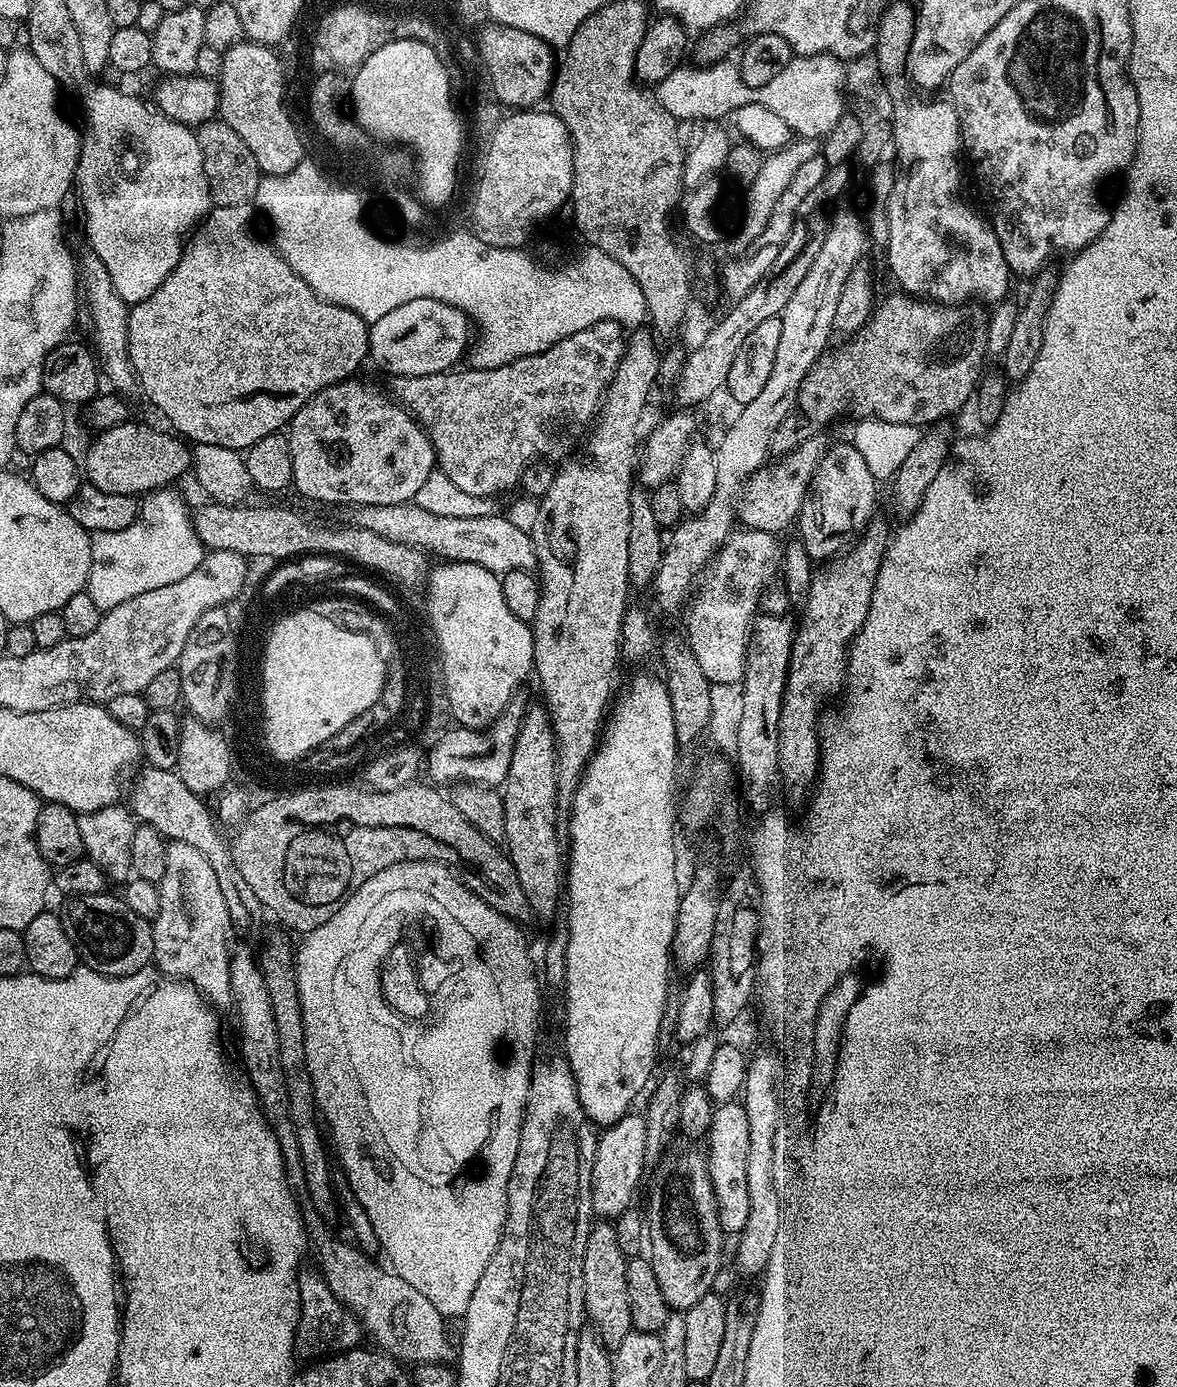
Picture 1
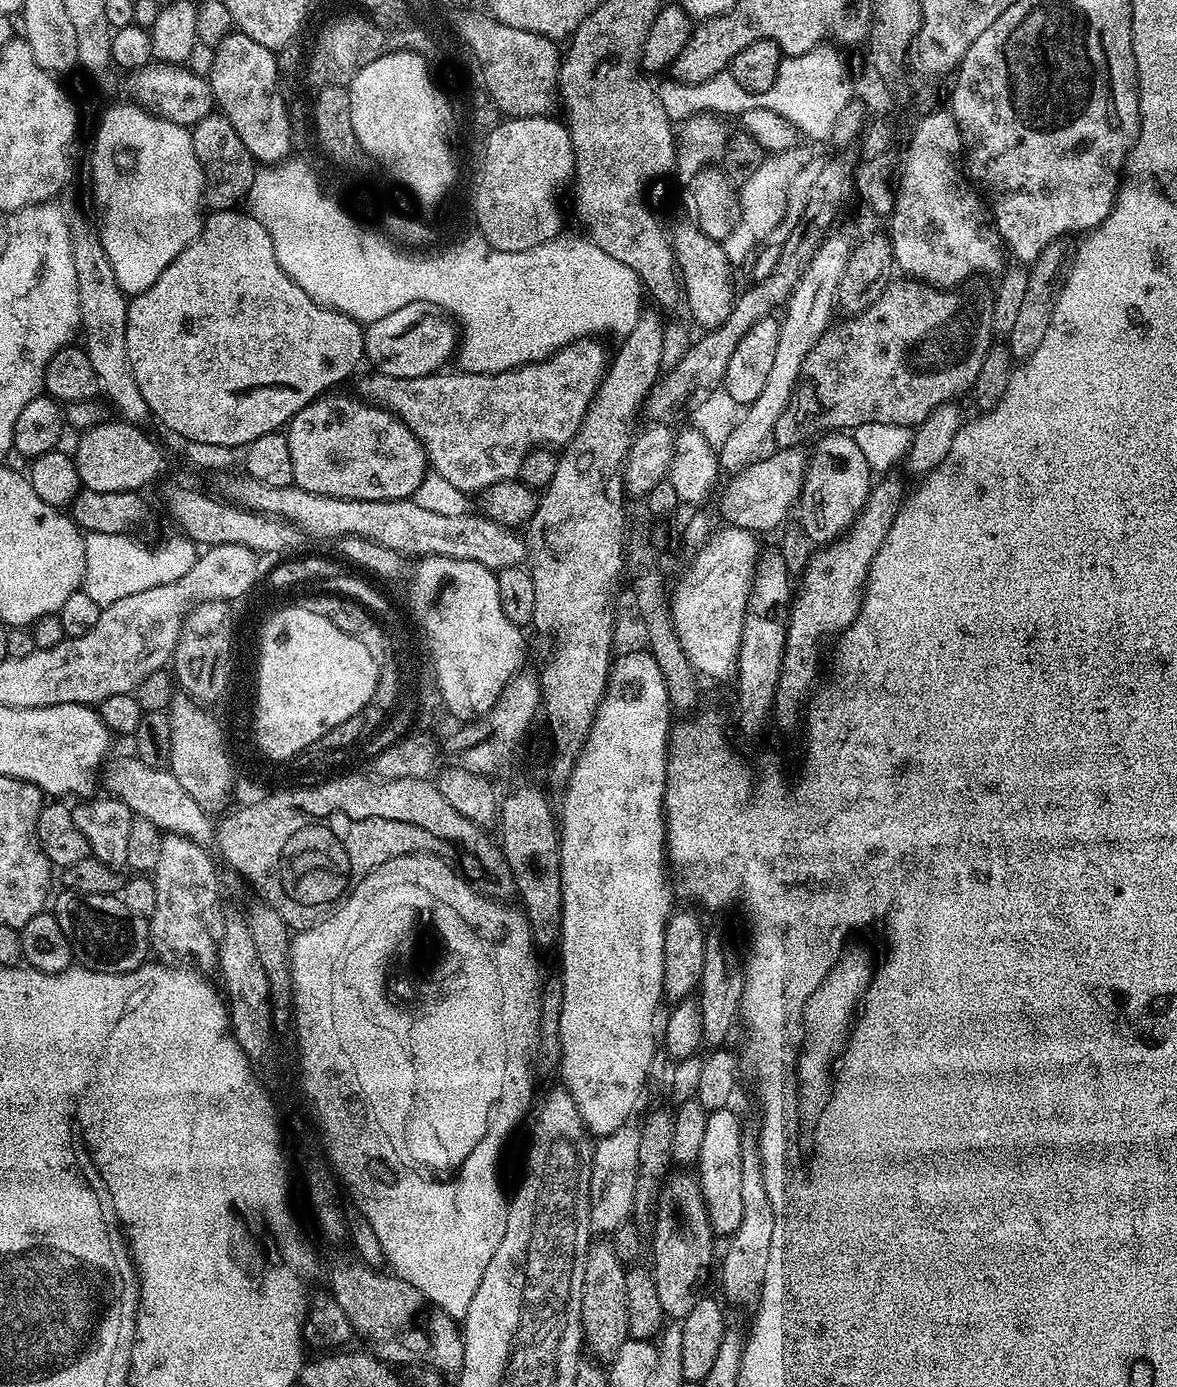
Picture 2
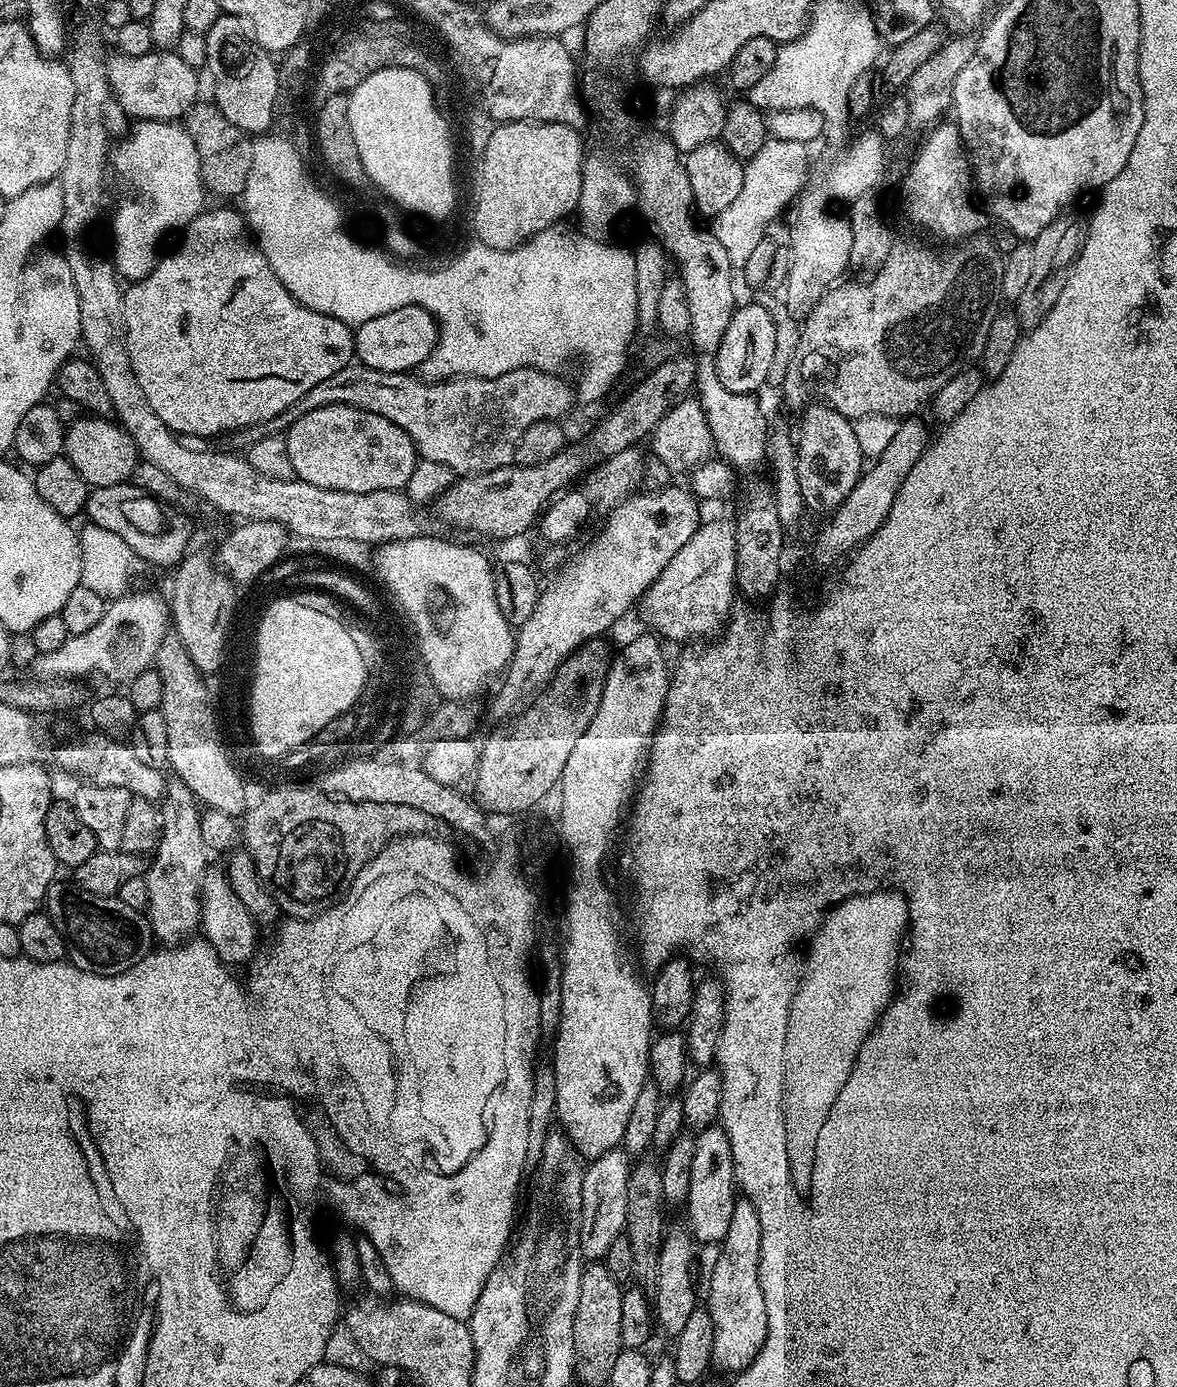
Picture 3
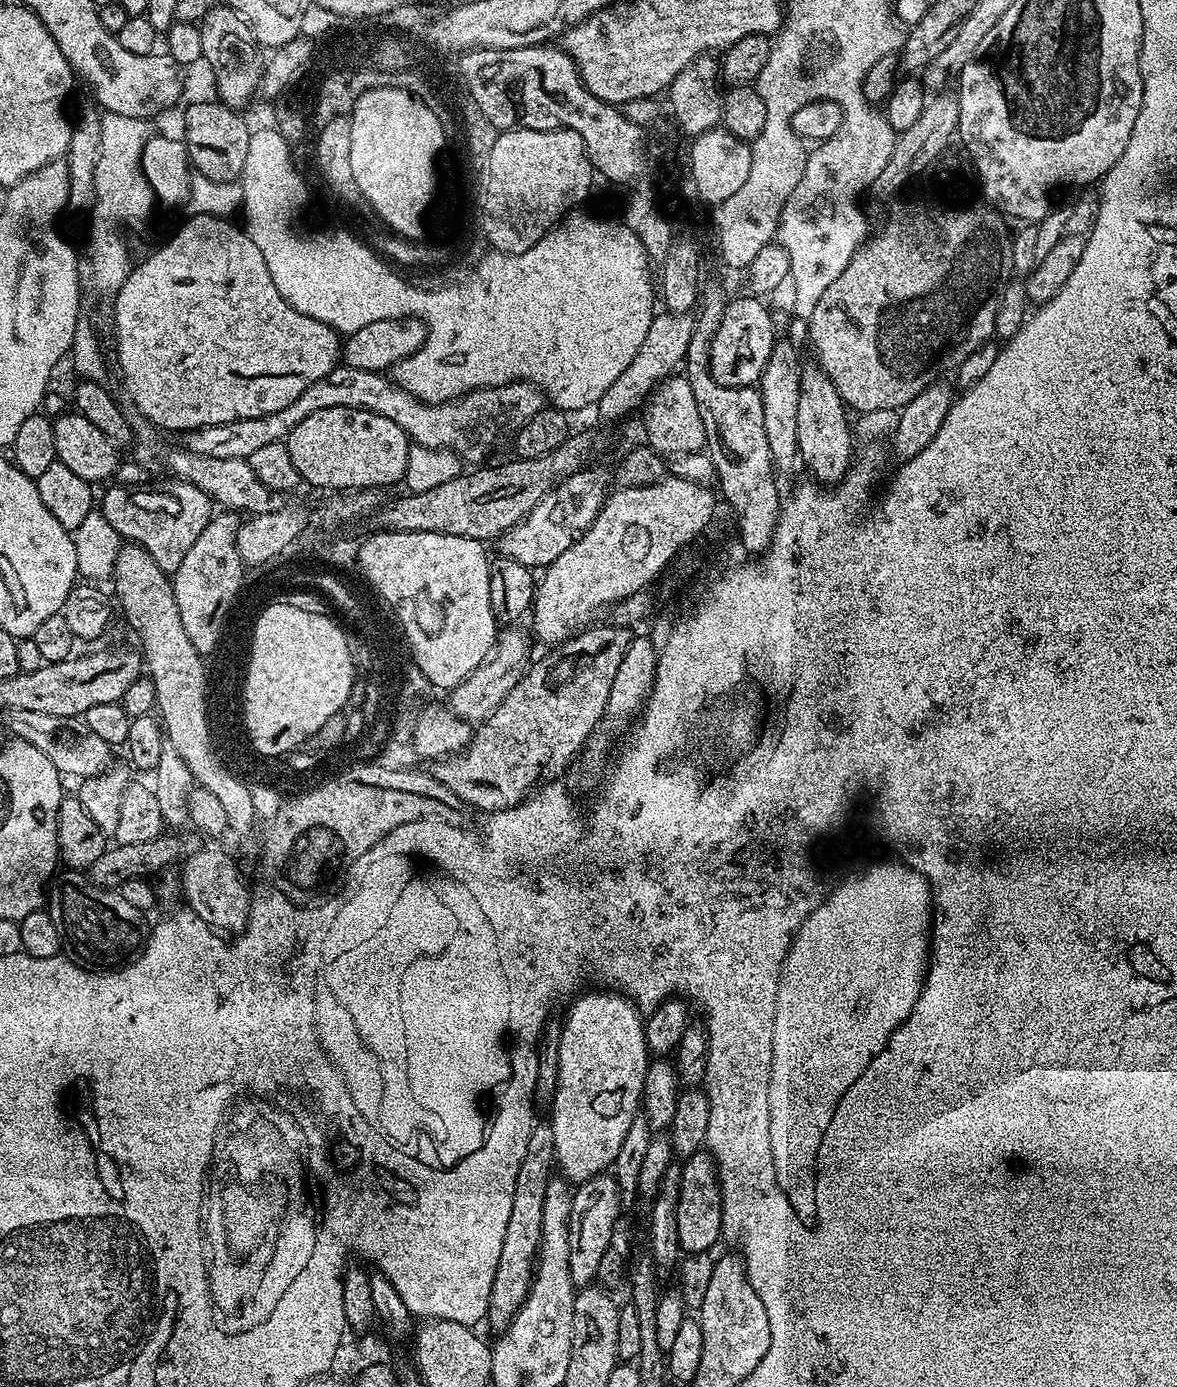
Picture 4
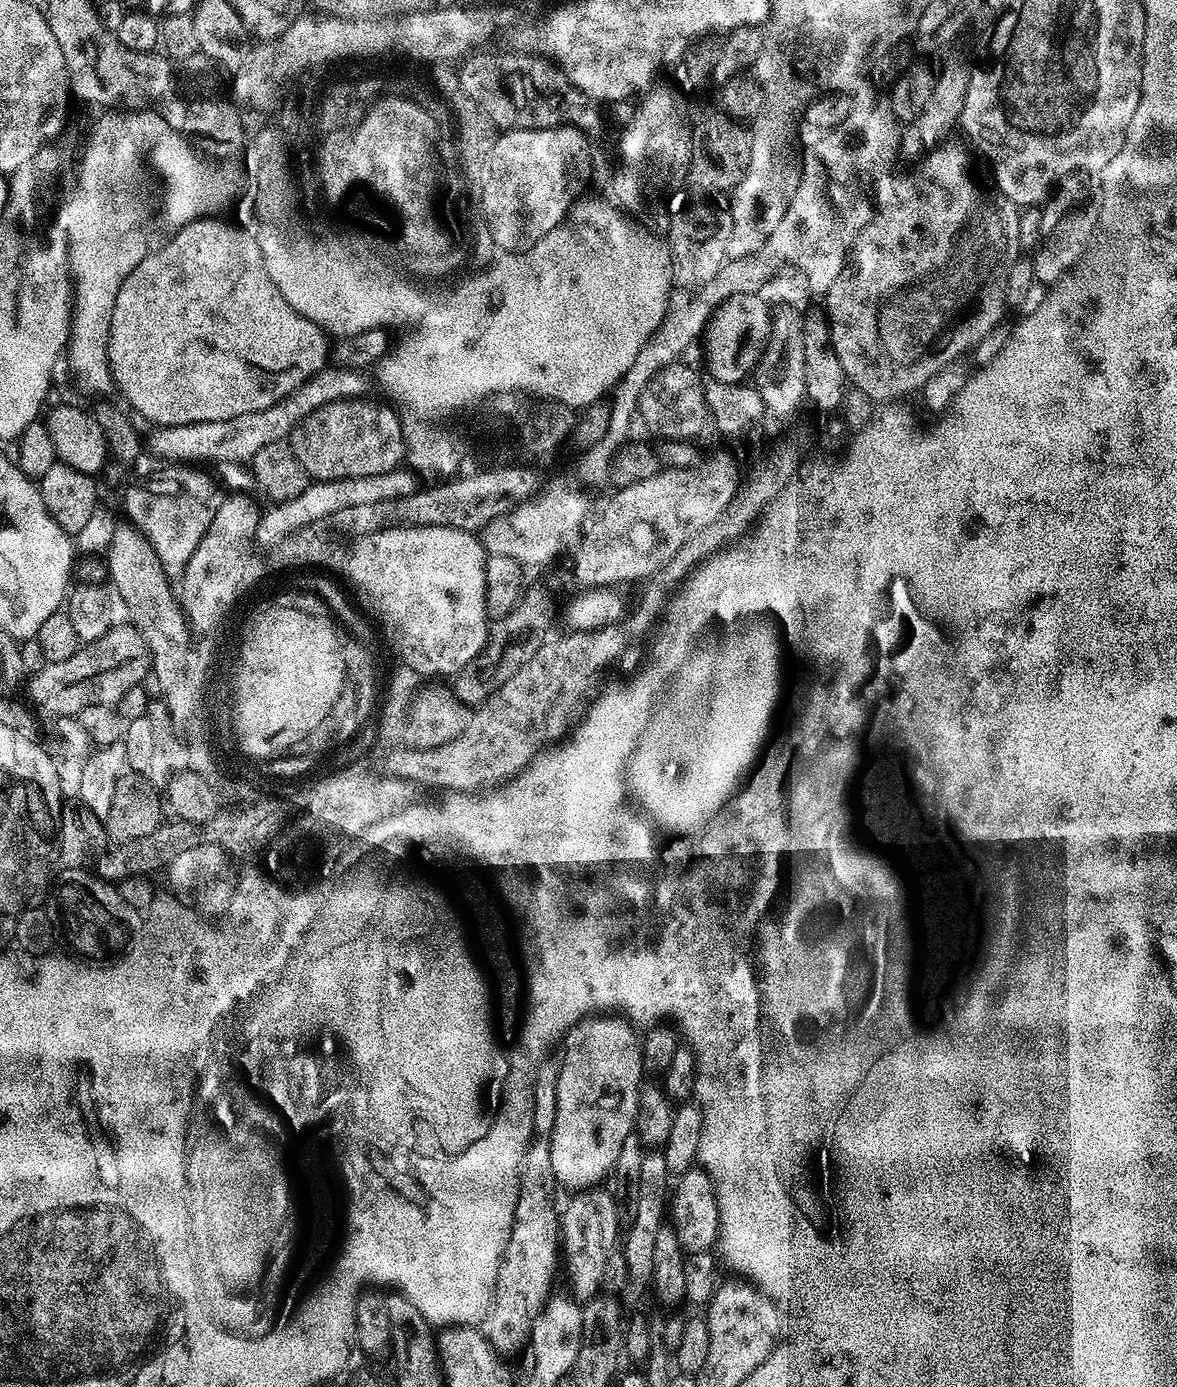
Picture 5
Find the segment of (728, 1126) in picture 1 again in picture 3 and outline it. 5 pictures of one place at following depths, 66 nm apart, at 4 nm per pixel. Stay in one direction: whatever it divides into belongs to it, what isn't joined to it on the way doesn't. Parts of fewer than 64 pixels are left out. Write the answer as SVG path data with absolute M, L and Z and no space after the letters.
M720 1126L703 1129L695 1141L694 1166L690 1166L690 1190L686 1201L687 1227L701 1245L716 1246L726 1238L726 1230L730 1230L730 1220L734 1218L734 1206L738 1199L736 1167L728 1136Z

